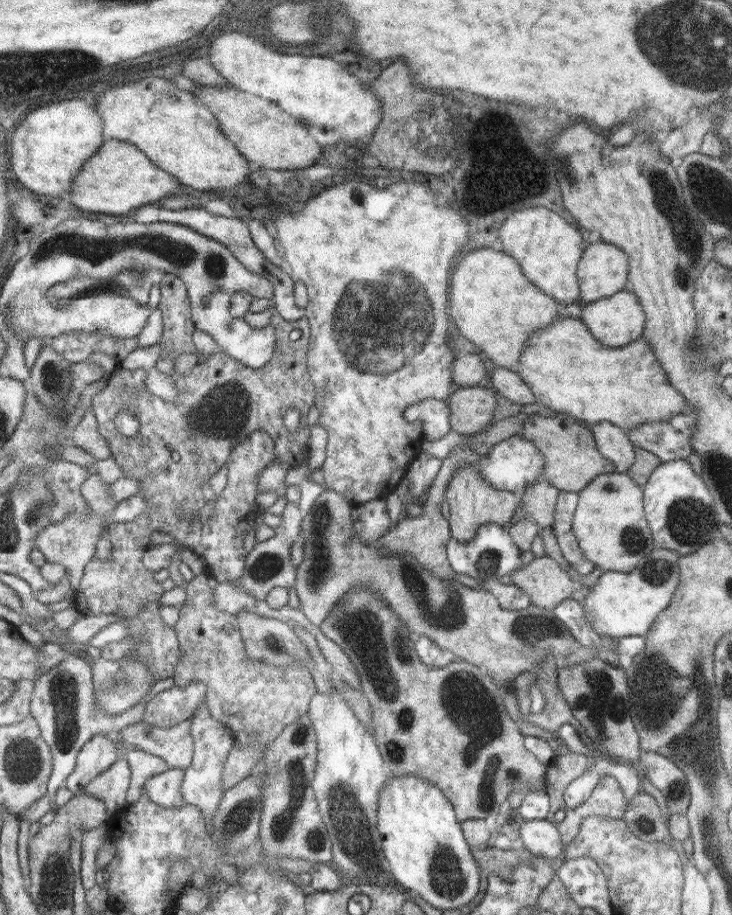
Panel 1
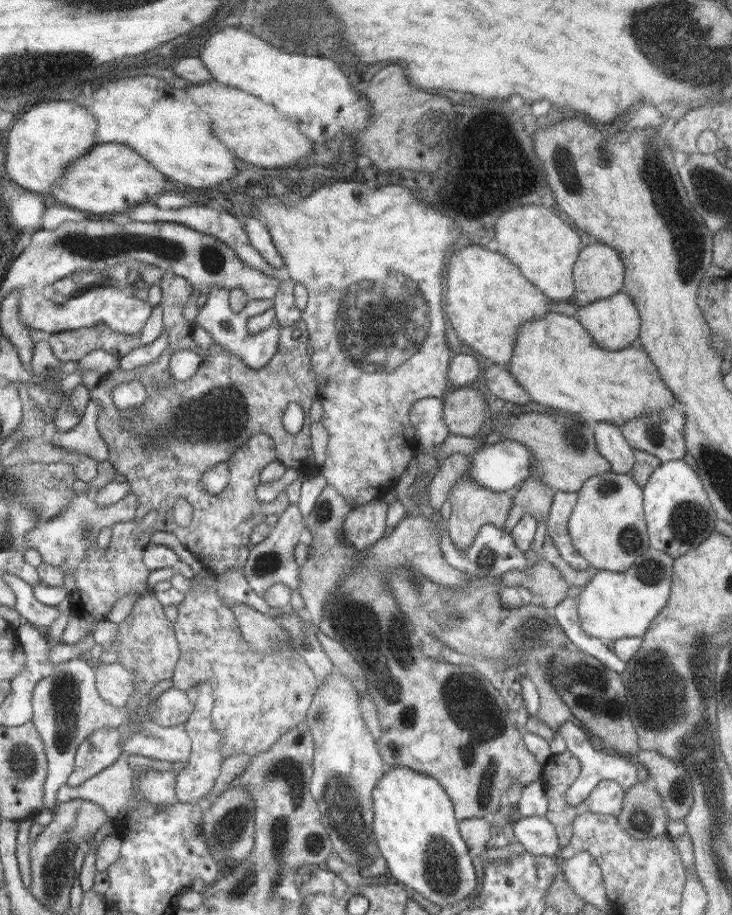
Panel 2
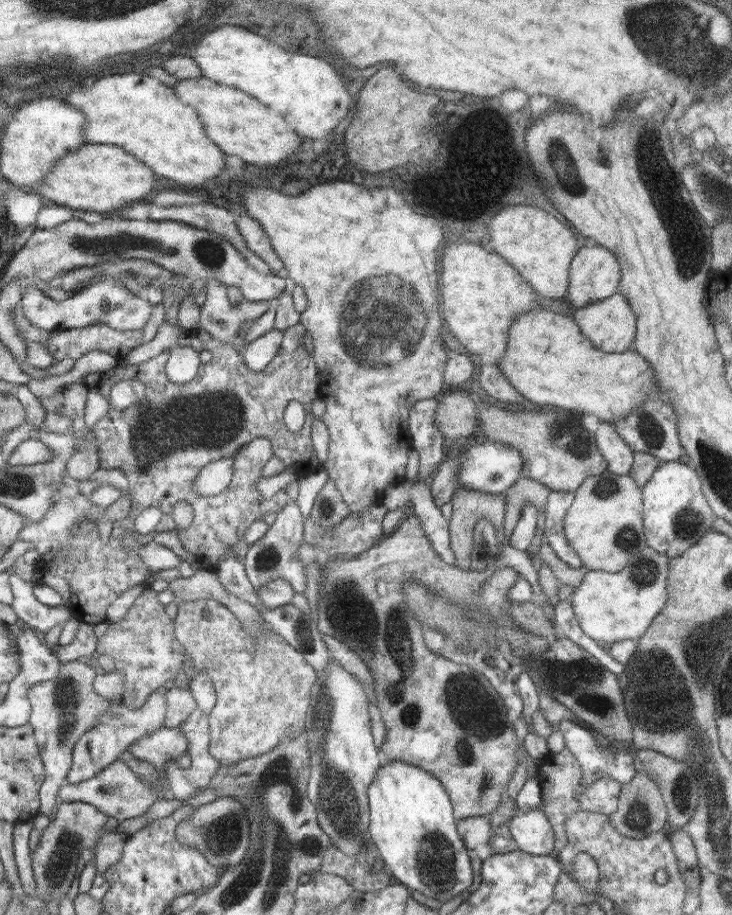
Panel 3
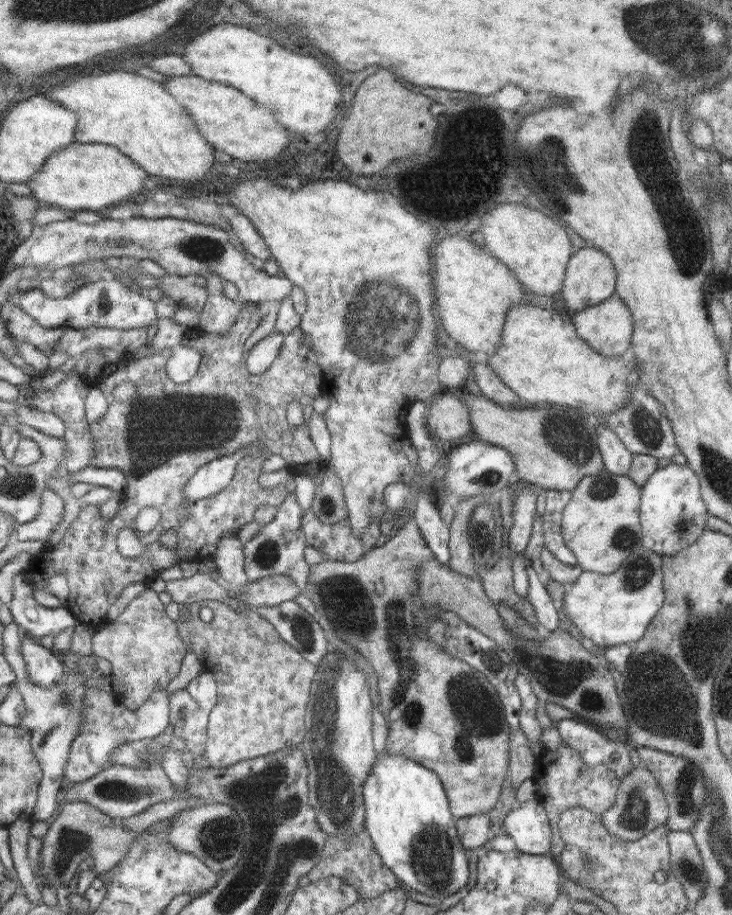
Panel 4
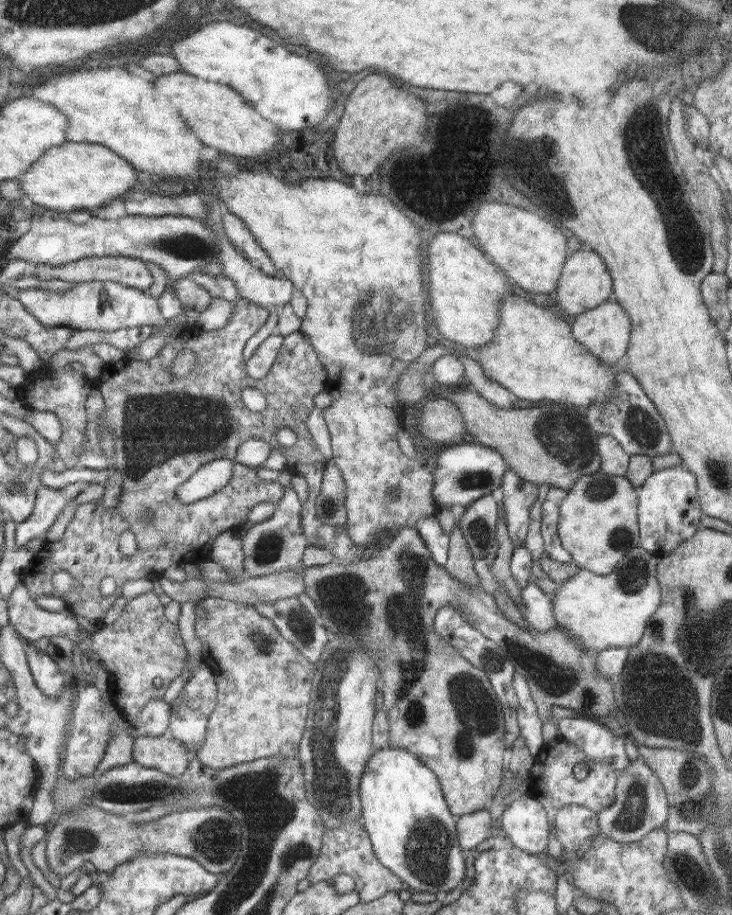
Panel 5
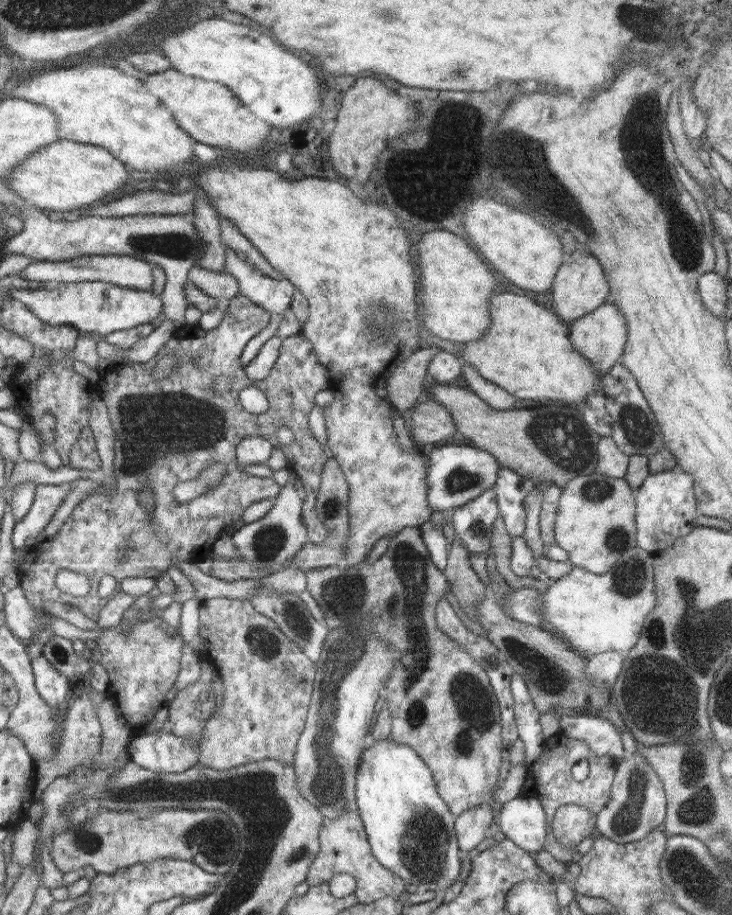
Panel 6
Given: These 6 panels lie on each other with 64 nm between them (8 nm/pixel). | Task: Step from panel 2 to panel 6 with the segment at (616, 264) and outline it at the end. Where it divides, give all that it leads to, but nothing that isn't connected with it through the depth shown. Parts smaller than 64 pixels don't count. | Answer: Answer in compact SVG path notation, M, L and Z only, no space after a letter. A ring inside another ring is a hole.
M579 248L575 250L559 268L553 288L551 288L551 300L553 300L553 312L563 320L563 322L575 322L581 316L587 316L595 308L607 302L607 296L611 296L611 284L607 284L607 274L597 260L597 256L589 254L587 250Z

